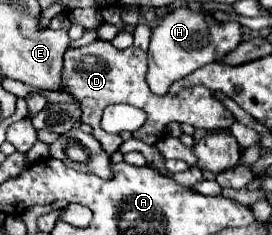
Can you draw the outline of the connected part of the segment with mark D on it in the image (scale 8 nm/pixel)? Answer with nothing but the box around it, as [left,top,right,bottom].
[63,40,233,144]

